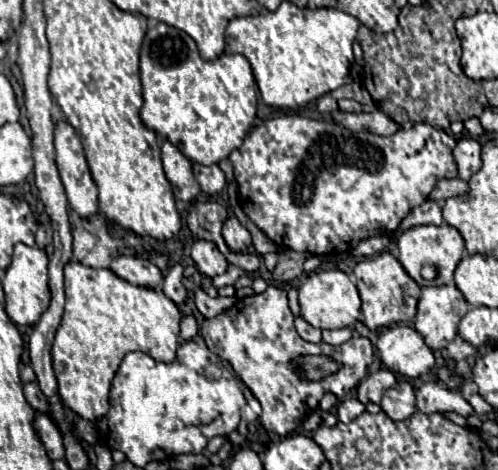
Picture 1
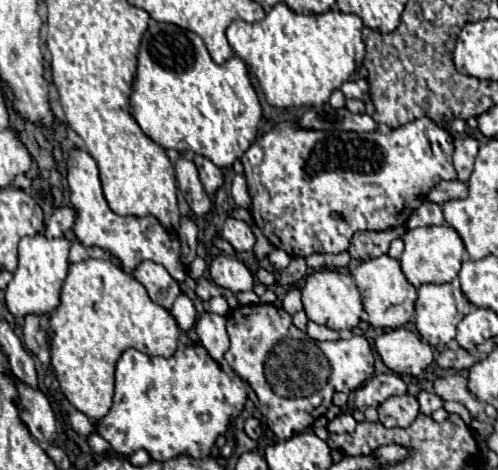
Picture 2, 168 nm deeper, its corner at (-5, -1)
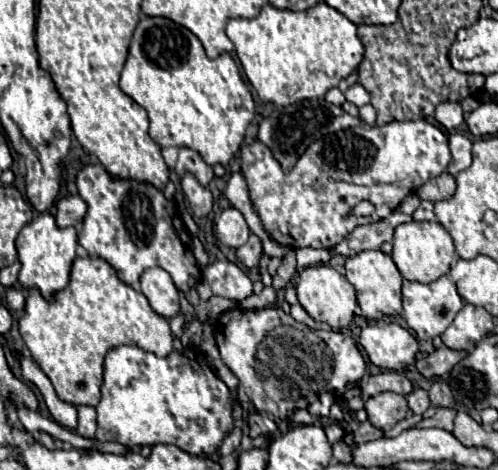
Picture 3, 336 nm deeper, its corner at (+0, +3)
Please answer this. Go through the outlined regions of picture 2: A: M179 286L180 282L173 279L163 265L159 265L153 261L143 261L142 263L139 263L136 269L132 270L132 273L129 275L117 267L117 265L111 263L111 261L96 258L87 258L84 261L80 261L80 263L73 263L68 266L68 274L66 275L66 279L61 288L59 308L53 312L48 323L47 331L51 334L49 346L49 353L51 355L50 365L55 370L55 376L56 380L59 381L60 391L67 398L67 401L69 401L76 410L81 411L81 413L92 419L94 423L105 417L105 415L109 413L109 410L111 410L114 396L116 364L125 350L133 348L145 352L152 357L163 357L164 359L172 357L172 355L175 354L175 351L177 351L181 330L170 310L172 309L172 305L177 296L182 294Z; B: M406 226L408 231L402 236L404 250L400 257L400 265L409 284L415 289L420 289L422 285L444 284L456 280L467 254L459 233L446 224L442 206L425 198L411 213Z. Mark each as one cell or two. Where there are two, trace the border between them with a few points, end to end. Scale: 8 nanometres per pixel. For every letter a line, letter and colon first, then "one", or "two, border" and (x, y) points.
A: two, border (131, 273), (152, 300), (169, 310)
B: two, border (445, 224), (423, 225), (407, 229)

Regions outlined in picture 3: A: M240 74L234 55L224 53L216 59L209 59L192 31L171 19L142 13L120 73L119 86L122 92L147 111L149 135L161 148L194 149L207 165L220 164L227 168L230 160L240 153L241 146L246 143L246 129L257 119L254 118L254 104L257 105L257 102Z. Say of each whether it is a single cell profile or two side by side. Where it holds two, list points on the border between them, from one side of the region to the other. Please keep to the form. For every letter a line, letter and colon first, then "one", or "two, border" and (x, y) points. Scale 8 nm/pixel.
A: one

